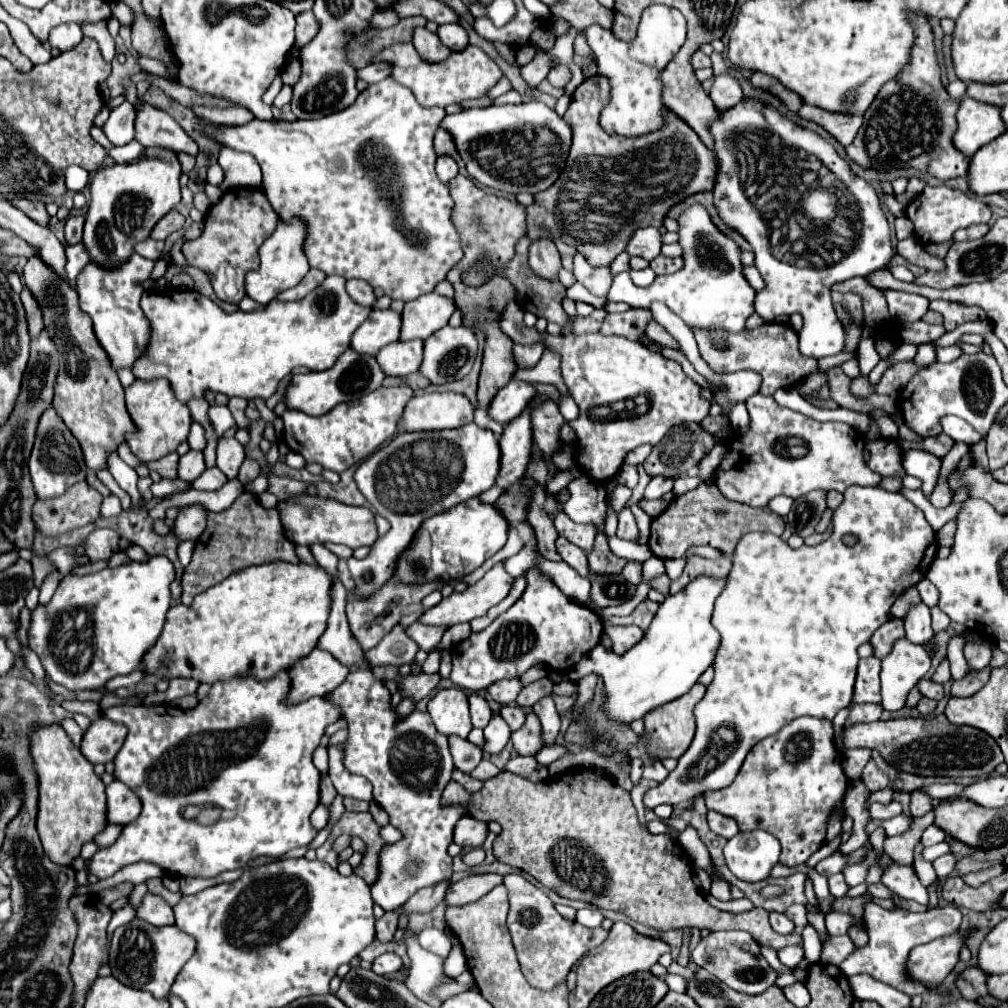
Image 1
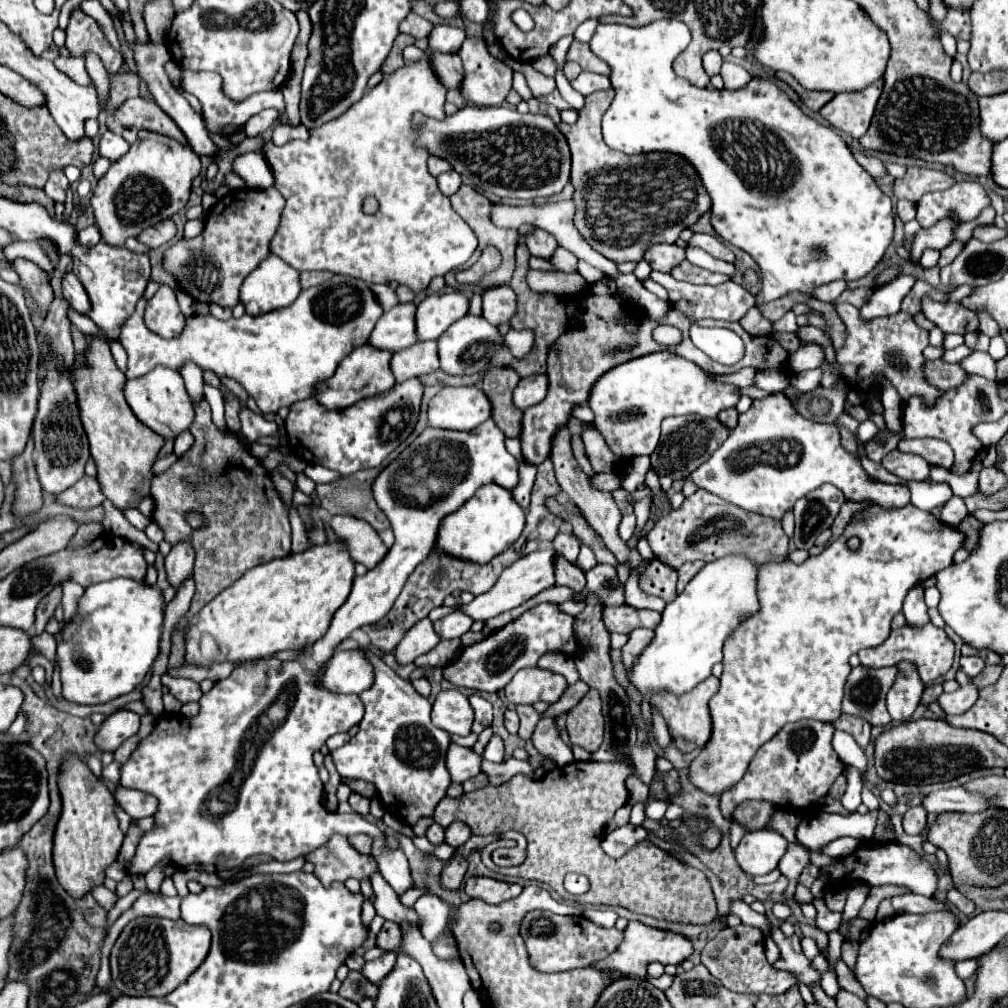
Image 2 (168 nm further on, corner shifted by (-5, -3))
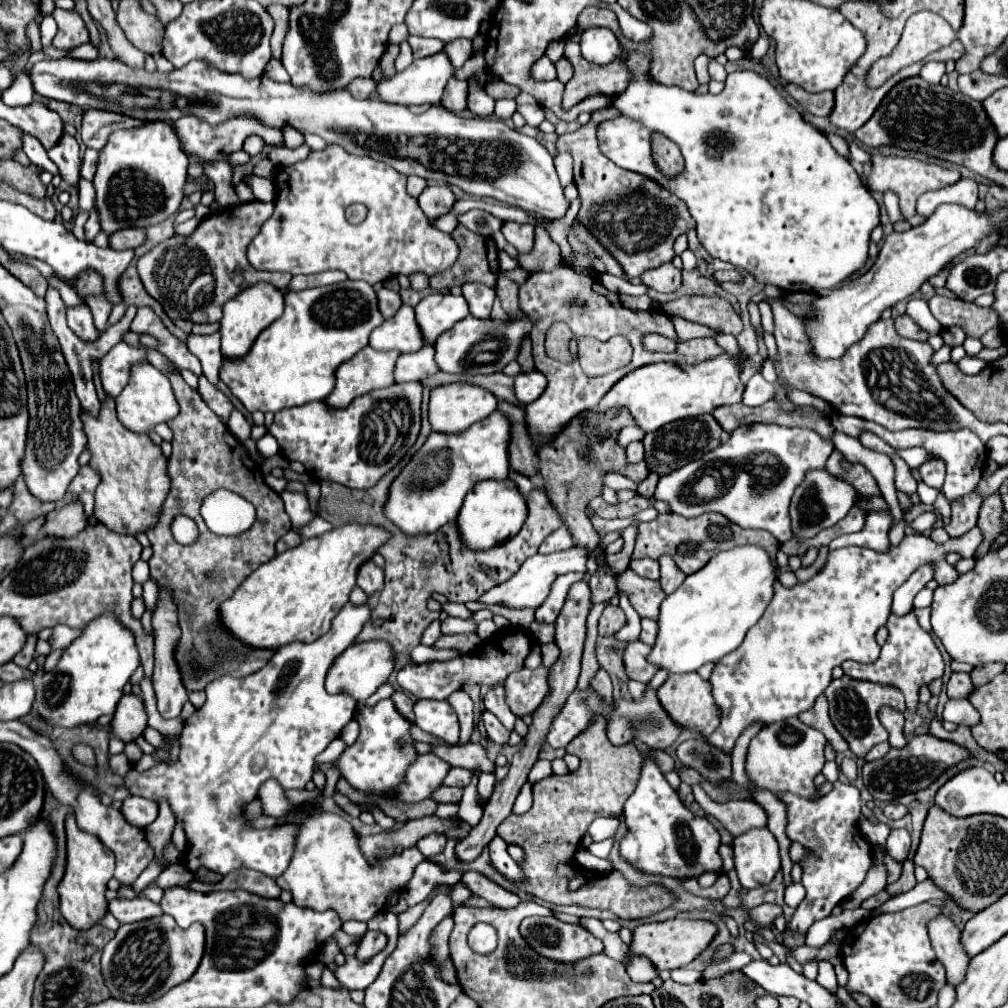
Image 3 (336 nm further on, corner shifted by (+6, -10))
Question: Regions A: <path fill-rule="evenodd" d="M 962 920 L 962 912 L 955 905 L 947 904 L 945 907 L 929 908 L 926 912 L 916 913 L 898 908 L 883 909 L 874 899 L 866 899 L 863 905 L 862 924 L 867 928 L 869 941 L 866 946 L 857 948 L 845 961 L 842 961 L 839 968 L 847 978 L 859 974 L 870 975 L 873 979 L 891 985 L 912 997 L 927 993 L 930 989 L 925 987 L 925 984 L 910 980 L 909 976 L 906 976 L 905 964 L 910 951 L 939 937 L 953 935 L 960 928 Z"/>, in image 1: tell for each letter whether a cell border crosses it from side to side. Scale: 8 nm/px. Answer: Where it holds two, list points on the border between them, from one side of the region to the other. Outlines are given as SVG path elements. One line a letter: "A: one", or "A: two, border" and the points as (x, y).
A: one

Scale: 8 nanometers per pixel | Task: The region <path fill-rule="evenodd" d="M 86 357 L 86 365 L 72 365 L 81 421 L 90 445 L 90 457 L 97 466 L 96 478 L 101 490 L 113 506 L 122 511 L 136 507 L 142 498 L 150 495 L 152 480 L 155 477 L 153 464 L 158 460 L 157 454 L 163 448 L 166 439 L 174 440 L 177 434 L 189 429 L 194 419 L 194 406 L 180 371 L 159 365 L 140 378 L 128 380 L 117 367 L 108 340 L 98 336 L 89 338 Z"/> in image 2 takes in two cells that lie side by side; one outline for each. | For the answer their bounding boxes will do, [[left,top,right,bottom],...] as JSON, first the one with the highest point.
[[72,336,166,511],[124,365,194,439]]

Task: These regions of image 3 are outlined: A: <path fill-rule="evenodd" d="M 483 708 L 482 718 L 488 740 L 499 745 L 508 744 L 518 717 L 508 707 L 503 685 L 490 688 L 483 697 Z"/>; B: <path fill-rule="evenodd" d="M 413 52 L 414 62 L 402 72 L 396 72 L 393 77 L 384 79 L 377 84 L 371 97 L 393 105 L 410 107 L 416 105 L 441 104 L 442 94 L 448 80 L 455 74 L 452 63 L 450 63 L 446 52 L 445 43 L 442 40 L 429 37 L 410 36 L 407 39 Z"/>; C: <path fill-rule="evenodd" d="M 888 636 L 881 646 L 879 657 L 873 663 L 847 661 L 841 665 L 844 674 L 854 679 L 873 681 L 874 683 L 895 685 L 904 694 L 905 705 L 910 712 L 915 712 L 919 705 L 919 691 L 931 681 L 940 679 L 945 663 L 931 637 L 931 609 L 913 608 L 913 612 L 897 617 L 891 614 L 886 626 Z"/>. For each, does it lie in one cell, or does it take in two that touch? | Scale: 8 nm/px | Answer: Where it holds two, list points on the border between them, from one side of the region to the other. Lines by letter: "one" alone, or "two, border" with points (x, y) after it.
A: two, border (484, 709), (487, 709), (510, 732)
B: two, border (443, 50), (428, 56), (415, 58)
C: two, border (913, 612), (917, 622), (930, 632)

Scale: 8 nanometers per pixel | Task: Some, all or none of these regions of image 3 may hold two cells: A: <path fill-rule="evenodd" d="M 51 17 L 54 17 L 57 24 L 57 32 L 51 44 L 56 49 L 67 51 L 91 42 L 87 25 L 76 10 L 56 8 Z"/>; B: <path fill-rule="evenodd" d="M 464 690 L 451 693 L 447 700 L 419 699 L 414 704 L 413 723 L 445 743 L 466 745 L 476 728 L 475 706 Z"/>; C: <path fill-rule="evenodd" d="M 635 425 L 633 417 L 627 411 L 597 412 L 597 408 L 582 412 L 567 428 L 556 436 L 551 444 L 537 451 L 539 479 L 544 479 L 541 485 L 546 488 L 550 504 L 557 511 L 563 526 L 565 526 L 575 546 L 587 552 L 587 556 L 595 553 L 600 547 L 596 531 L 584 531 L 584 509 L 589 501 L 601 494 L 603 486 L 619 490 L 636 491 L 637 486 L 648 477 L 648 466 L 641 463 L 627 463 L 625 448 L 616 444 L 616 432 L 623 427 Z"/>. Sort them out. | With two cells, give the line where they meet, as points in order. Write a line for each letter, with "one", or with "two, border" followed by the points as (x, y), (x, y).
A: one
B: two, border (447, 699), (458, 721), (459, 735), (455, 744)
C: two, border (603, 485), (600, 475), (606, 470), (614, 470), (627, 476), (636, 486)

